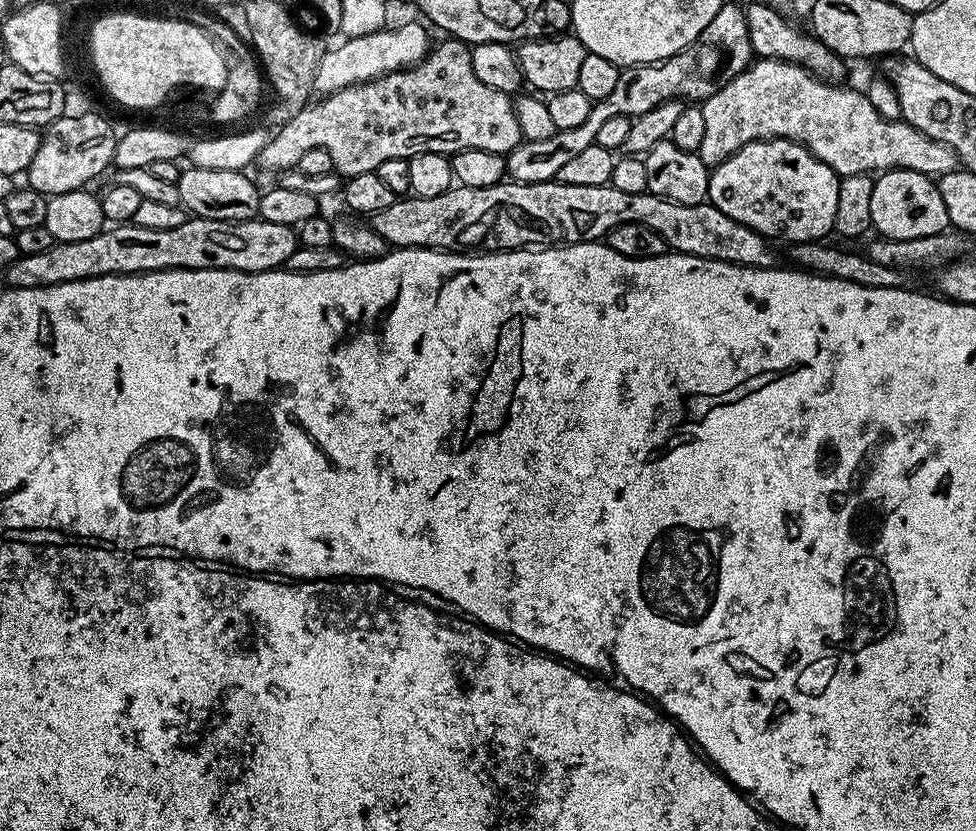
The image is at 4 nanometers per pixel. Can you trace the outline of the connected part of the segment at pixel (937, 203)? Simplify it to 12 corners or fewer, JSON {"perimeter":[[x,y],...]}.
{"perimeter":[[905,168],[875,177],[872,228],[890,240],[949,227],[936,180]]}

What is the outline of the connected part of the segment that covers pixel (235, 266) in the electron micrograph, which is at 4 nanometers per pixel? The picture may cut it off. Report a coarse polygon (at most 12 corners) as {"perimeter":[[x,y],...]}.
{"perimeter":[[131,222],[53,242],[2,274],[10,288],[171,268],[283,269],[291,224]]}

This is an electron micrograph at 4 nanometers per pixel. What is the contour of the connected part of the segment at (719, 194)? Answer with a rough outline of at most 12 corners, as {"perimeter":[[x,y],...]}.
{"perimeter":[[793,140],[711,169],[708,199],[769,241],[823,241],[841,177]]}

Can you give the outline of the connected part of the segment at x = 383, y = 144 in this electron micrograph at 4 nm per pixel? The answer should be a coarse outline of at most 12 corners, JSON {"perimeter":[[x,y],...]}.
{"perimeter":[[444,38],[275,129],[259,167],[321,148],[347,178],[390,158],[522,139],[513,97]]}

